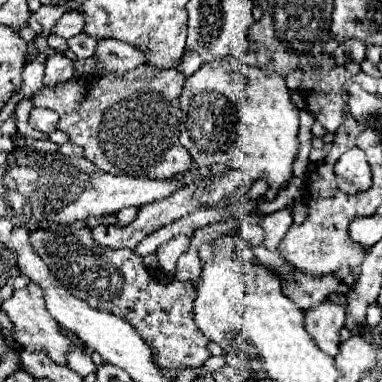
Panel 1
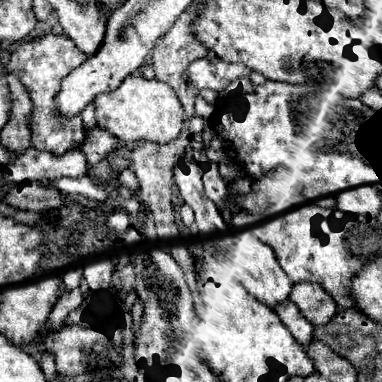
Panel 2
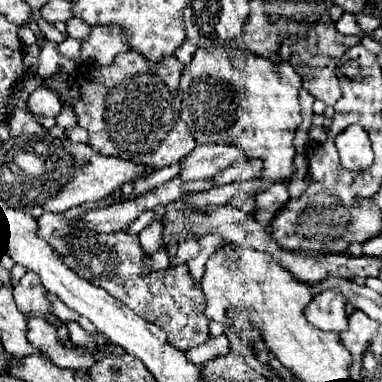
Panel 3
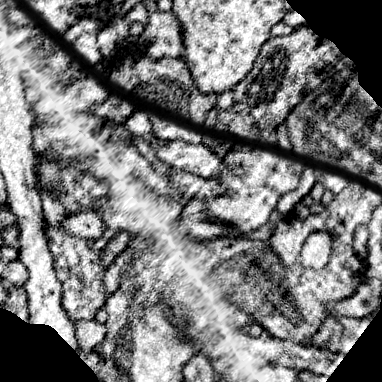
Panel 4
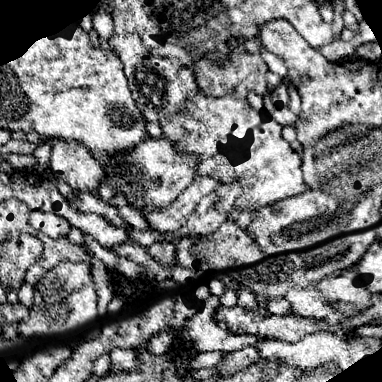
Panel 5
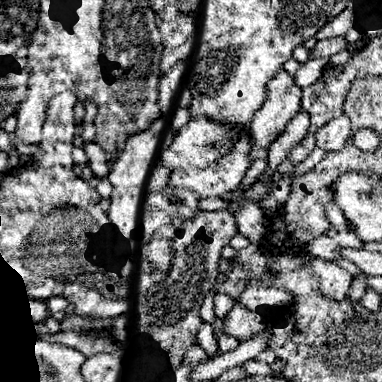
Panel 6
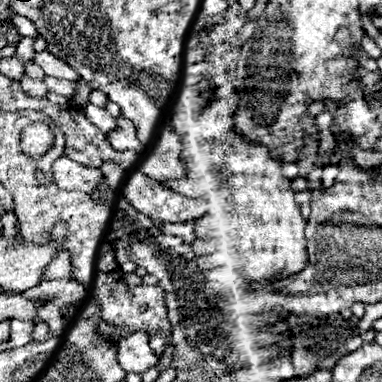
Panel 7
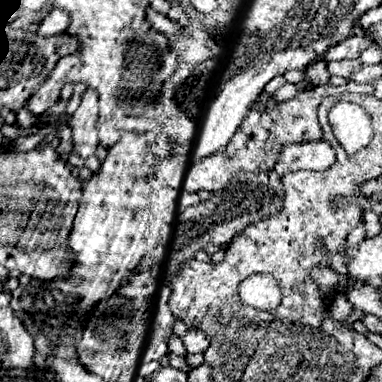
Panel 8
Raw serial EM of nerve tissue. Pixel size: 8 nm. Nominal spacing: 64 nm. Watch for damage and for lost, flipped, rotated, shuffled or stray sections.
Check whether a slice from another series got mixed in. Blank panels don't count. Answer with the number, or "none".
2

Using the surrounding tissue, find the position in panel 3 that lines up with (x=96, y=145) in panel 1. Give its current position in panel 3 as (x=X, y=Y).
(x=94, y=126)

